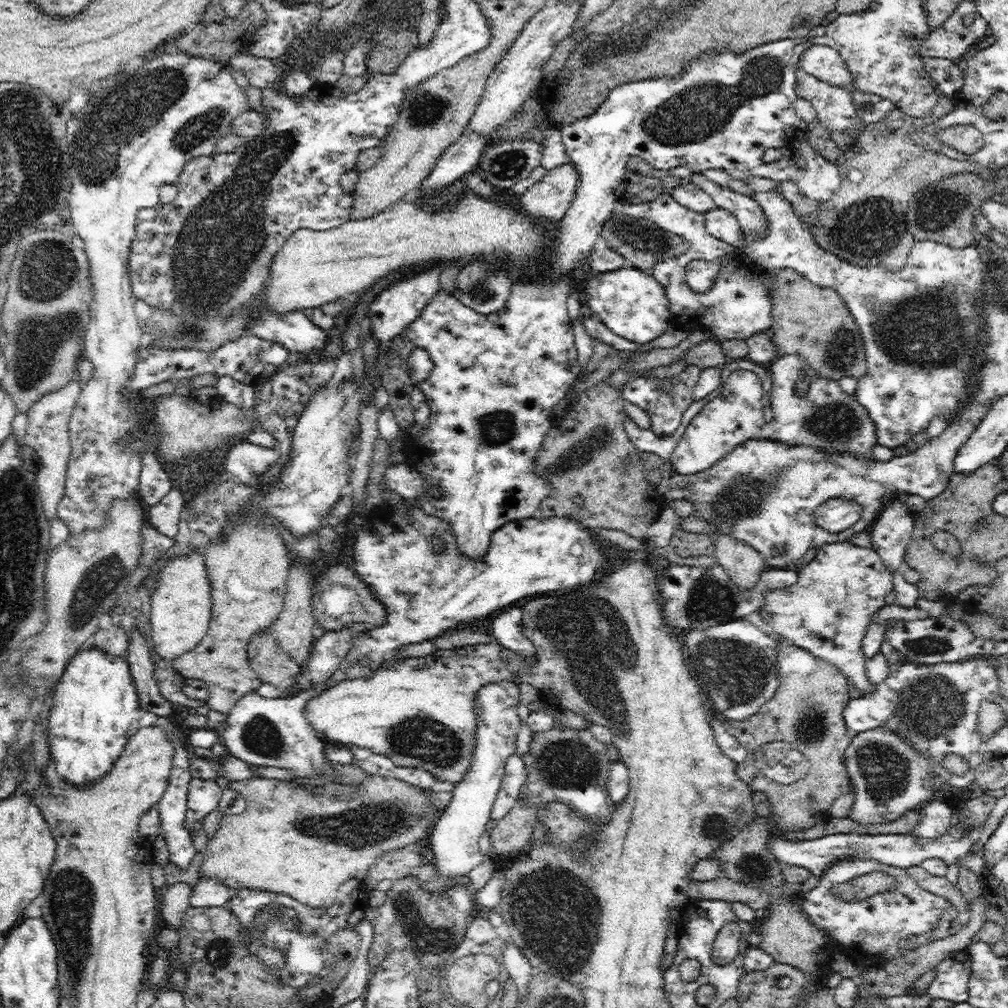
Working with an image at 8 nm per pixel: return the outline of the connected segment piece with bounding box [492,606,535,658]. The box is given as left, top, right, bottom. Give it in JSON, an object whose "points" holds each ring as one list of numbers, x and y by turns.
{"points":[[511,606,492,621,492,634,504,649,514,651,521,658,535,654,533,642,522,632,522,607]]}

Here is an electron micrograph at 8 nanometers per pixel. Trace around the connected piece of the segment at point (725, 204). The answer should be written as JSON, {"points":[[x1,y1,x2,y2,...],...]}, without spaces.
{"points":[[702,172,692,174,689,180,706,191,713,198,717,208,730,211,738,219,742,232,761,234,764,237,768,234,768,219,756,199,718,186,708,180]]}

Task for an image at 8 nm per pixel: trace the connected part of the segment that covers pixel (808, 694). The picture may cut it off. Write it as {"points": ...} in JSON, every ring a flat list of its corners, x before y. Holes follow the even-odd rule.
{"points":[[786,640,777,641,778,680,776,694,762,704,760,710,744,720,723,719,725,729,736,737,746,749,748,759,737,765,738,777,754,791,768,796,771,819,785,834,806,830,830,818,834,800,853,791,850,776,844,763,844,752,852,742,846,732,842,712,851,699,848,695,848,678,833,664,817,659,806,649],[772,741,788,741,807,757,808,775,790,785,778,785,763,778,751,759,763,744]]}

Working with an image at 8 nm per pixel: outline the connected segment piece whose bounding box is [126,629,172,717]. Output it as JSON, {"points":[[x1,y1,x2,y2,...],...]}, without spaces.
{"points":[[134,629,129,641,126,659,136,693,138,693,140,707,161,717,171,716,172,703,164,699,158,690,158,681,154,677,154,664,150,659,150,651,148,651,144,635,138,629]]}

